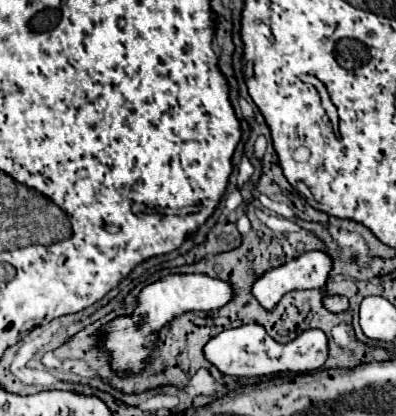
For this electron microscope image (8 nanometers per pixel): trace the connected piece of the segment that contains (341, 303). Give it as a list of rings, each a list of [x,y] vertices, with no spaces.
[[[327,296],[327,298],[323,300],[323,304],[325,304],[331,312],[343,312],[343,310],[347,310],[347,306],[349,306],[347,298],[341,298],[341,296]]]

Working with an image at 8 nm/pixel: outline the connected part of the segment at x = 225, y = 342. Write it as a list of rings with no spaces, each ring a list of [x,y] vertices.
[[[247,324],[211,336],[203,352],[205,358],[213,366],[217,366],[217,370],[221,370],[221,374],[231,374],[239,378],[265,376],[275,372],[311,372],[321,368],[327,360],[327,336],[321,330],[307,330],[295,340],[279,344],[265,332],[265,328],[259,328],[259,324]]]

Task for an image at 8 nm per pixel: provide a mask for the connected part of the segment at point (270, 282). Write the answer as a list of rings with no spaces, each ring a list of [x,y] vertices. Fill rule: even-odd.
[[[305,252],[259,276],[251,286],[251,294],[263,308],[271,310],[287,292],[323,288],[329,270],[331,258],[325,252]]]

